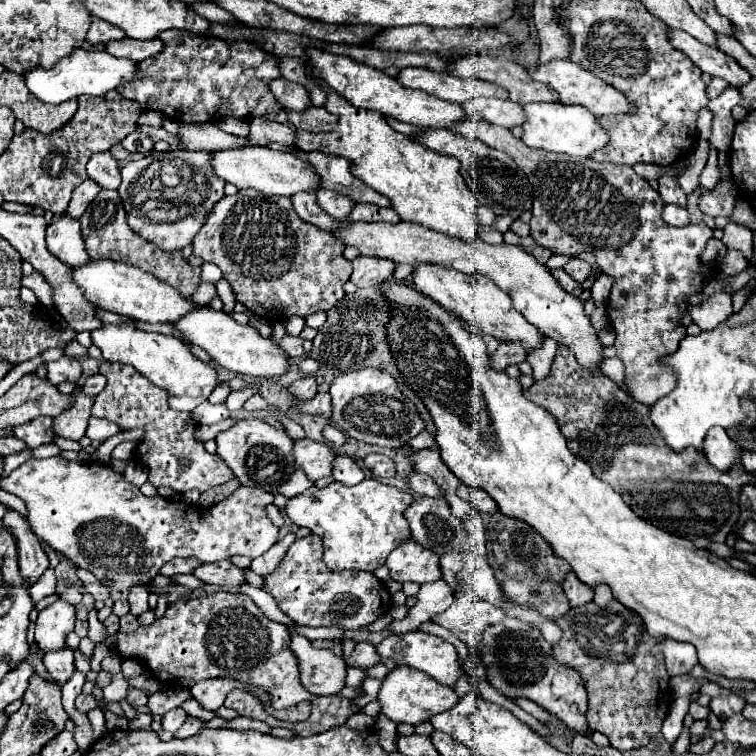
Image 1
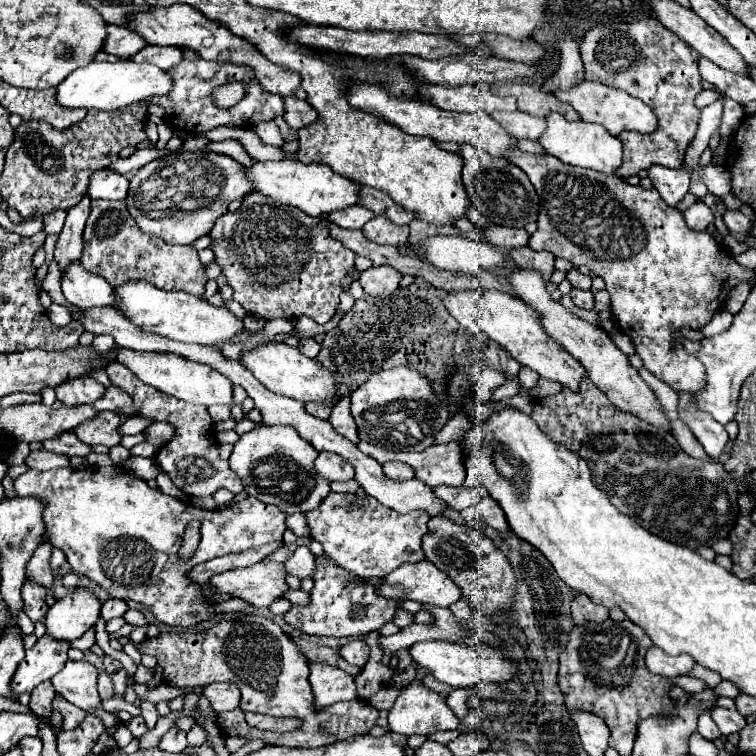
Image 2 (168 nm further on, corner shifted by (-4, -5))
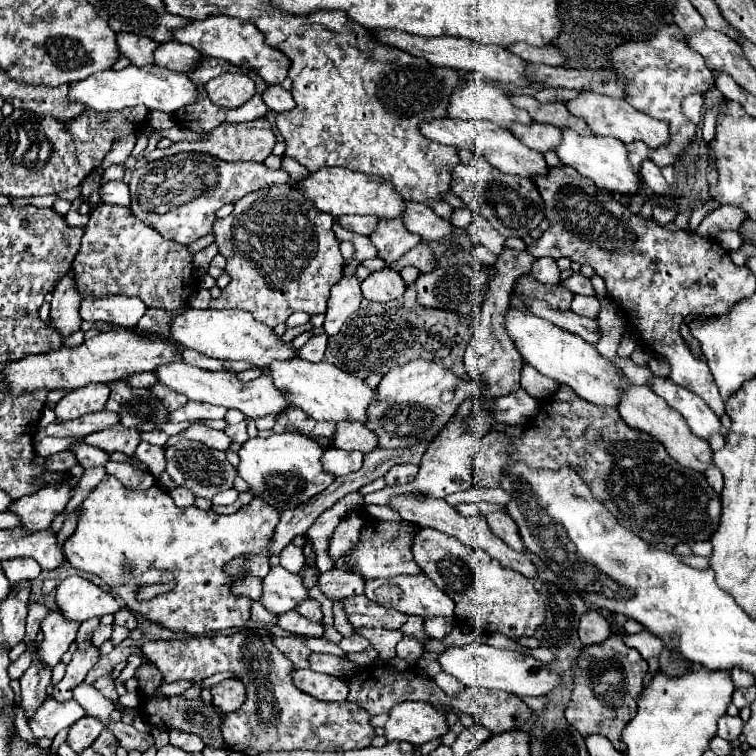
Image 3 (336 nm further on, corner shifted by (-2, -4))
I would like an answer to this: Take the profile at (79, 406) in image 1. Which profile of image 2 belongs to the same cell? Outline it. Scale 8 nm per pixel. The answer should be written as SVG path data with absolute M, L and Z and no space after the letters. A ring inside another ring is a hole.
M100 412L96 416L96 420L90 420L88 424L82 424L74 432L88 446L104 444L104 446L112 448L112 446L120 444L120 440L122 440L120 424L122 424L120 416L116 416L112 412Z

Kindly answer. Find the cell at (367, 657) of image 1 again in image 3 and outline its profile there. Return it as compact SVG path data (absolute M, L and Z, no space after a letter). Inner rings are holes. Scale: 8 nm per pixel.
M352 635L352 637L346 637L340 641L340 647L346 651L346 653L362 653L366 647L368 647L368 639L364 639L362 635Z

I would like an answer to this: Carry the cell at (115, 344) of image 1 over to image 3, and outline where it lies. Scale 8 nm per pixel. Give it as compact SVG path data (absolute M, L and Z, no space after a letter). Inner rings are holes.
M174 361L174 363L166 363L166 367L158 367L158 371L152 371L156 375L156 379L170 387L172 391L180 391L182 395L186 395L190 401L204 401L204 403L212 403L212 405L222 405L226 409L240 409L246 417L264 417L270 413L280 413L282 409L288 407L286 397L272 385L268 375L260 375L258 379L250 381L250 383L240 383L236 373L232 371L202 371L198 367L186 365L182 361Z

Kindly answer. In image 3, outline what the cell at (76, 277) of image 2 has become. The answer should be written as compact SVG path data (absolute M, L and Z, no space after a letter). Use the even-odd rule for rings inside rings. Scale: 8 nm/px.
M88 295L80 303L80 317L84 321L108 321L122 327L136 325L144 311L146 307L138 297L126 295L108 295L102 299Z

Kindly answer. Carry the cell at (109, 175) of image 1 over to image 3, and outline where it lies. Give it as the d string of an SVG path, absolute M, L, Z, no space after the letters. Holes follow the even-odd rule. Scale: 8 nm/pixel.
M106 181L106 183L102 183L102 187L100 187L100 201L128 207L128 203L130 203L128 185L124 181Z

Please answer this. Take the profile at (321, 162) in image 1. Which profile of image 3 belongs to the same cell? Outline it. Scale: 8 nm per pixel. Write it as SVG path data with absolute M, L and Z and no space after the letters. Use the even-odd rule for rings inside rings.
M404 203L404 213L402 213L402 223L408 227L408 231L418 233L426 241L448 241L444 237L452 235L452 225L438 215L428 205L422 203Z

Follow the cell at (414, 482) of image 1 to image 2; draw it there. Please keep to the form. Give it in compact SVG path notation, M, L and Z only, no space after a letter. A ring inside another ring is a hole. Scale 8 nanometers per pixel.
M444 486L444 488L434 488L434 492L436 492L436 496L440 496L440 500L444 500L454 510L464 510L464 508L476 504L480 498L490 496L490 492L484 486L476 486L476 488Z

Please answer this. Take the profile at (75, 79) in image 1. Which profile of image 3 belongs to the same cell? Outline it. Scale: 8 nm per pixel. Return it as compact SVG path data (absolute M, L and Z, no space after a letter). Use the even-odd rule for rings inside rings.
M128 65L122 71L106 69L106 71L100 71L100 73L94 73L94 75L82 79L82 81L70 83L68 97L74 103L82 103L86 109L94 109L100 113L102 111L120 111L124 107L134 107L134 105L146 105L148 109L160 109L166 113L174 113L176 109L196 101L196 87L184 73L174 73L166 67Z

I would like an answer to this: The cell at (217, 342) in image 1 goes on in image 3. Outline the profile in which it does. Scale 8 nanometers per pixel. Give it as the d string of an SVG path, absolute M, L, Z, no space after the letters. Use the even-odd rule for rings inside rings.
M288 359L288 361L274 361L264 373L272 377L274 387L290 399L294 407L304 409L310 417L318 421L342 421L342 419L352 419L352 421L366 421L366 407L376 399L374 389L370 389L362 379L344 373L342 369L334 367L332 363L310 363L306 359Z

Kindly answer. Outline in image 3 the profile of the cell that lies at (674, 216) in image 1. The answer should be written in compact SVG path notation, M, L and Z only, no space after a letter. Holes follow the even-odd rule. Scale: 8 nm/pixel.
M720 205L718 209L710 211L700 227L698 227L698 235L700 237L706 237L706 239L714 239L718 235L718 231L722 229L738 229L740 223L746 219L748 215L740 209L740 207L734 207L734 205Z

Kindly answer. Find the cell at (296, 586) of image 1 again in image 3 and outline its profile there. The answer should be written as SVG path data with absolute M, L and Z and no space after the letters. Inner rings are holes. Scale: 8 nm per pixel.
M364 595L358 597L346 597L342 601L344 613L348 617L348 623L358 629L358 627L384 627L384 629L400 629L408 615L394 611L394 609L386 609L370 599L366 599Z

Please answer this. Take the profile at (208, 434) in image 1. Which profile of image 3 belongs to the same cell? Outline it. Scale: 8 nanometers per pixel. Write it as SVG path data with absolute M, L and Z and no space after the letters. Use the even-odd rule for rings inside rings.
M242 421L242 423L238 423L238 425L228 425L228 427L224 429L224 433L226 433L234 443L240 443L240 445L248 439L246 423L244 423L244 421Z

